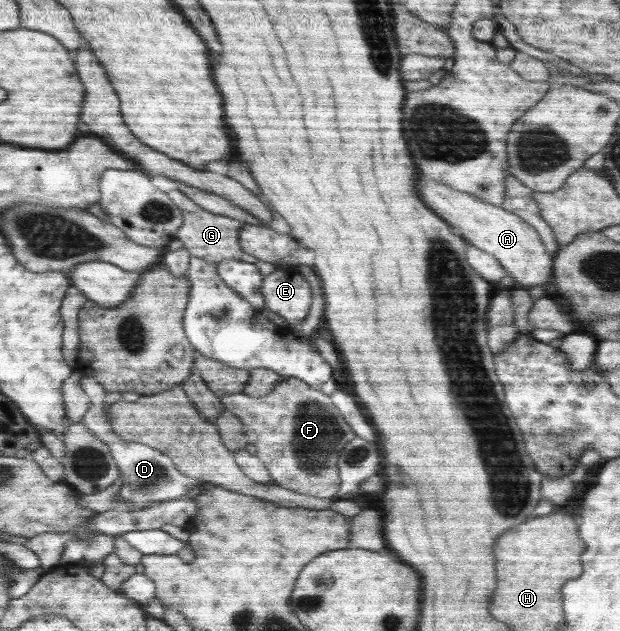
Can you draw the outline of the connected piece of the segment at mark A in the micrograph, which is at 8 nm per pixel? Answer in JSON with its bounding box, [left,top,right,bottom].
[417,176,552,289]

